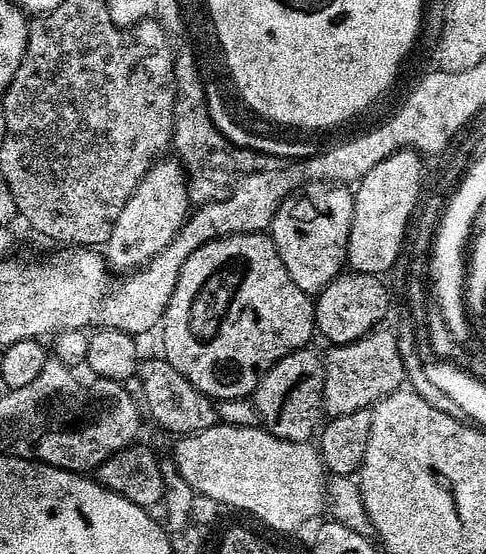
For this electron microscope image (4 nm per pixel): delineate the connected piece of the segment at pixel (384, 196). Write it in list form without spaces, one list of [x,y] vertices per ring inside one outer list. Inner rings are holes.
[[[401,148],[389,154],[385,162],[377,162],[377,166],[373,166],[373,170],[369,170],[369,174],[357,182],[353,192],[355,205],[345,261],[350,271],[379,276],[394,266],[399,251],[401,256],[413,213],[421,200],[419,179],[423,176],[423,164],[419,160],[422,160],[420,153],[410,148]]]

